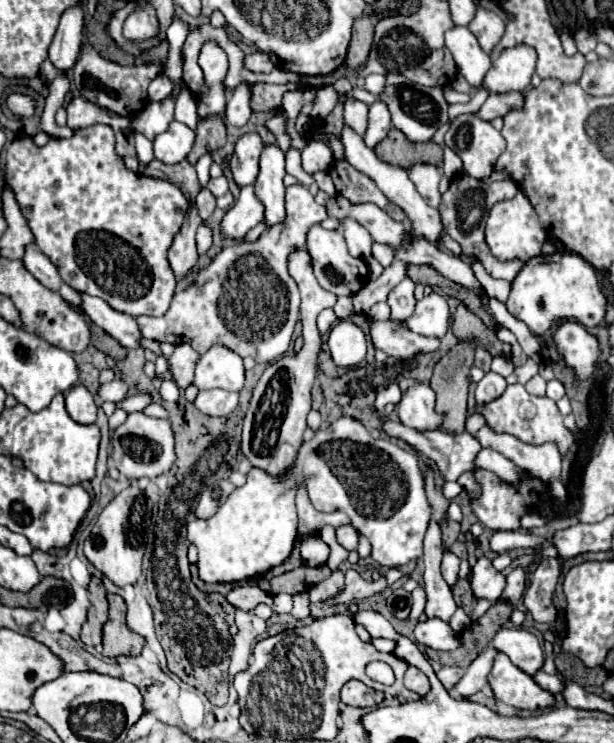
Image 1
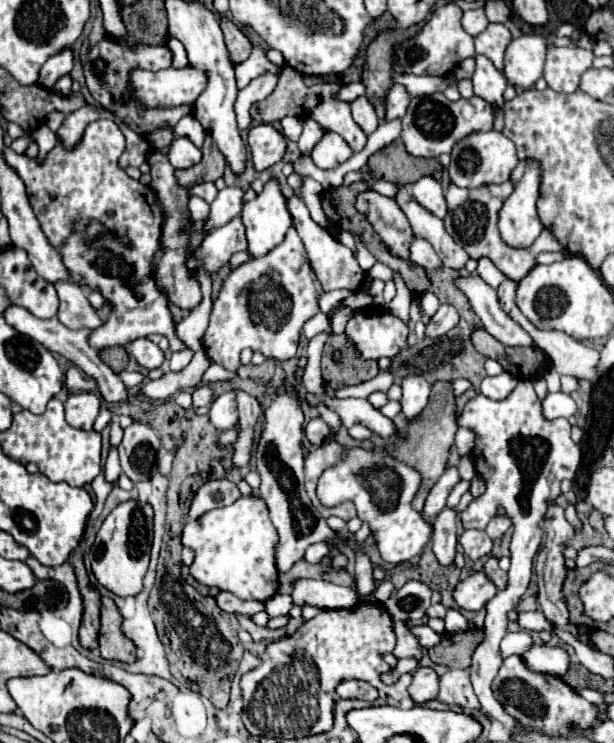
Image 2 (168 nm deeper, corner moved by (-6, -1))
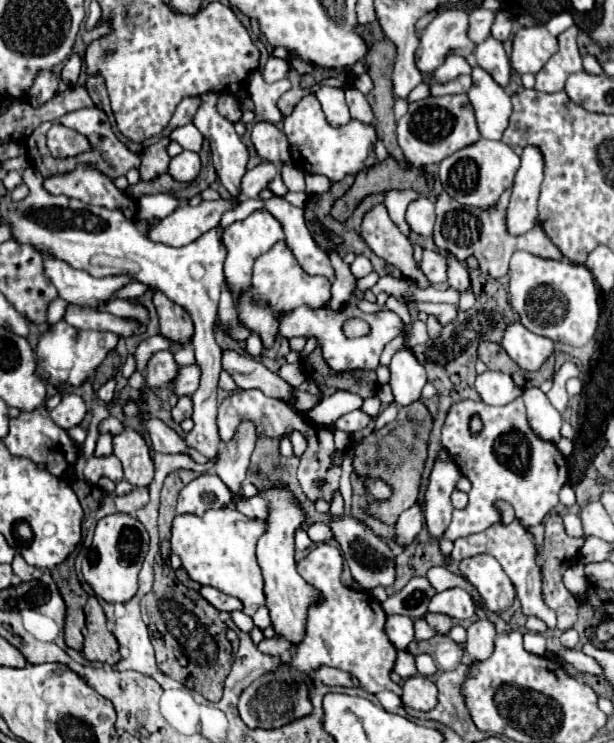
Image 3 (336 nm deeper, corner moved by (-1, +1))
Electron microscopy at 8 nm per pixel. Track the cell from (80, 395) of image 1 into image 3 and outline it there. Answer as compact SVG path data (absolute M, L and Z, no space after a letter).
M68 393L68 395L60 401L60 405L50 411L54 423L60 425L62 429L72 429L72 427L80 425L80 423L84 421L86 413L88 413L86 403L84 403L84 399L82 399L80 395L76 395L76 393Z

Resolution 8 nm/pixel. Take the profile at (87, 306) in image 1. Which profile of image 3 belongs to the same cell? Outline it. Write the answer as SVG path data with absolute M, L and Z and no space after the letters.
M158 351L148 359L144 375L146 375L148 385L168 387L168 383L176 377L176 371L178 371L178 365L176 365L172 353L170 351Z

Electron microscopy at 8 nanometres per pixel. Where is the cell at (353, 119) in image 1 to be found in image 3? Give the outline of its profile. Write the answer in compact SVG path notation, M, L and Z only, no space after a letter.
M346 89L346 101L348 101L348 107L350 107L352 119L362 121L366 125L372 123L374 115L372 115L372 109L370 109L364 93L360 93L358 89Z

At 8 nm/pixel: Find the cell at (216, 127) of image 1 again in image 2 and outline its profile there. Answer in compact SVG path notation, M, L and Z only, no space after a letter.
M207 135L203 145L203 161L189 169L177 171L175 173L177 185L193 187L195 183L201 183L201 181L217 181L219 177L223 177L223 169L225 169L225 157L219 153L217 145Z

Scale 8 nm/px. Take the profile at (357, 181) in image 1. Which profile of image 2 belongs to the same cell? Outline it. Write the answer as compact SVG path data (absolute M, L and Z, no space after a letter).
M365 191L357 197L357 211L367 217L391 255L409 261L409 241L413 239L413 231L405 213L393 199L375 191Z

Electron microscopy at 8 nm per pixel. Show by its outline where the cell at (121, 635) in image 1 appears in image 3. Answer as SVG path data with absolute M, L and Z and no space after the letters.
M90 597L86 607L86 627L84 627L84 657L88 661L100 661L114 665L122 657L118 653L118 641L106 625L106 615L96 597Z

